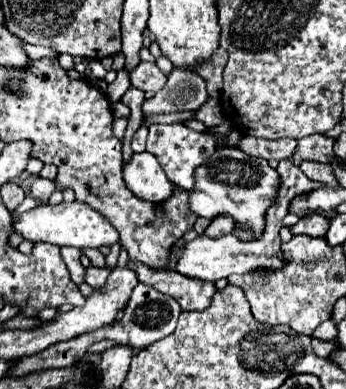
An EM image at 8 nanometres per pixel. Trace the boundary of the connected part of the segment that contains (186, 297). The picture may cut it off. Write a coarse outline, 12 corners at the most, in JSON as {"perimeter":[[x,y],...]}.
{"perimeter":[[127,263],[139,281],[171,295],[183,311],[203,311],[215,283],[189,279],[175,269],[151,271]]}

